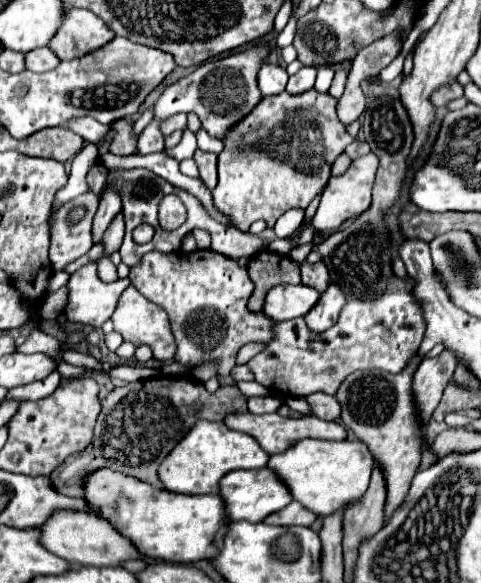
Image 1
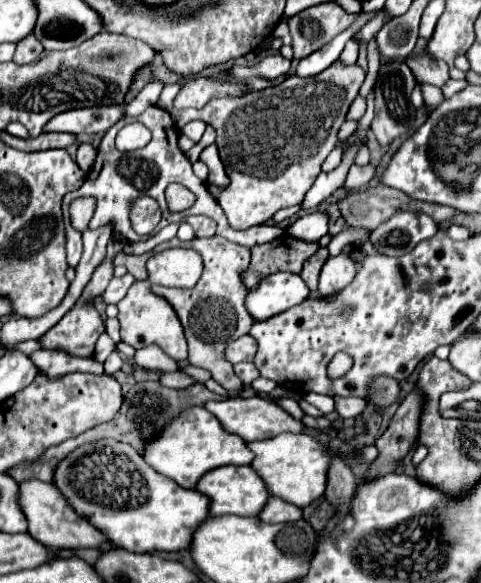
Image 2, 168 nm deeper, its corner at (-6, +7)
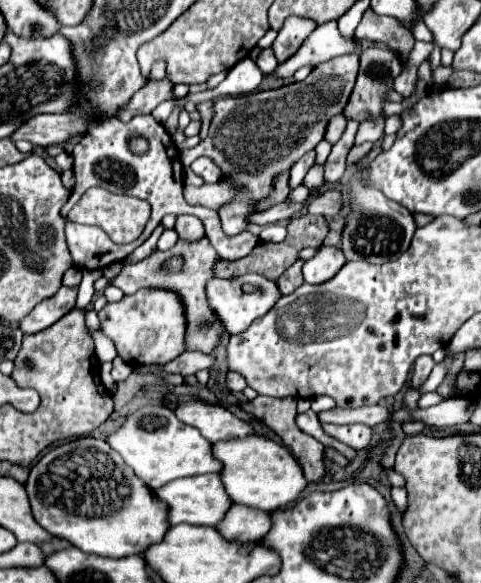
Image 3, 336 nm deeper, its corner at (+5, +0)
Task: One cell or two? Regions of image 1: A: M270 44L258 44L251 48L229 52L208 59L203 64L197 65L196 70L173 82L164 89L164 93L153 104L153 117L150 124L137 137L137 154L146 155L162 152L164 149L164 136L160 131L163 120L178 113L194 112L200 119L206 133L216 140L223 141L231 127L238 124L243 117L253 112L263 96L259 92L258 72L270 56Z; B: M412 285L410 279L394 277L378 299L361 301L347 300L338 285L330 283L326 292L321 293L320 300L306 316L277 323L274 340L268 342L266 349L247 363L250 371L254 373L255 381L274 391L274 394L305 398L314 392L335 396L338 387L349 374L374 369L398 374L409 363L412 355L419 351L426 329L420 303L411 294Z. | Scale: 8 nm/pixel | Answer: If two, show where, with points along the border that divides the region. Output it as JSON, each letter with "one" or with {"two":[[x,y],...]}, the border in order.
{"A":"one","B":{"two":[[348,300],[341,308],[337,321],[324,331],[311,331],[305,325],[304,317]]}}

